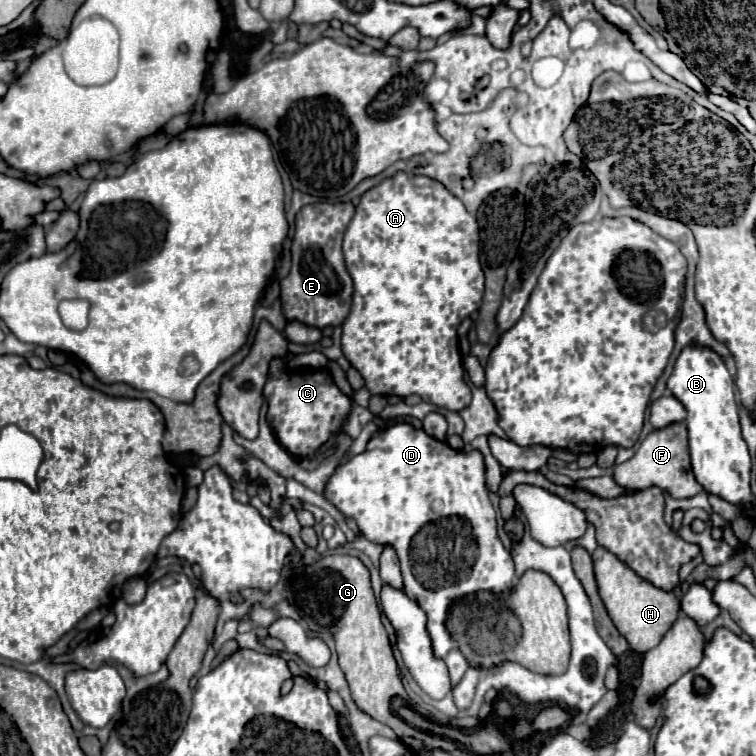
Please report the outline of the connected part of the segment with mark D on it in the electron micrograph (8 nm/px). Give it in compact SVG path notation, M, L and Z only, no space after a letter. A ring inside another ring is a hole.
M394 423L390 425L388 429L378 429L366 449L360 453L360 455L354 455L350 461L344 461L342 465L338 465L334 469L334 473L330 475L330 479L326 481L326 487L324 487L324 497L344 515L344 517L352 517L356 523L358 523L358 529L362 531L364 535L364 529L362 527L368 527L368 539L372 543L378 543L378 545L390 545L398 559L400 559L400 565L402 565L402 577L404 577L404 593L410 597L410 599L416 599L416 603L426 611L428 615L428 633L430 633L430 639L432 639L432 647L434 647L434 655L436 657L444 657L454 645L456 641L452 639L450 631L446 629L446 617L448 617L448 609L454 601L466 597L466 595L472 595L472 593L478 593L478 591L490 591L494 595L498 593L504 593L504 591L510 591L514 587L514 561L512 561L512 555L504 549L500 537L498 537L498 529L496 529L496 511L488 499L488 491L486 491L486 467L484 467L484 457L480 451L470 451L470 453L464 453L464 451L456 451L452 447L448 447L448 443L444 441L438 441L430 435L426 435L422 429L414 429L412 425L408 423ZM414 565L428 565L430 571L434 569L434 575L432 577L424 577L426 573L416 573Z

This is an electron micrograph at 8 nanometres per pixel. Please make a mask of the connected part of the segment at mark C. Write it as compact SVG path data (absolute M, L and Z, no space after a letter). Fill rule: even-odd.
M274 359L264 395L268 397L268 423L280 441L296 457L314 457L316 451L346 423L352 401L336 387L328 371L284 371L284 361Z

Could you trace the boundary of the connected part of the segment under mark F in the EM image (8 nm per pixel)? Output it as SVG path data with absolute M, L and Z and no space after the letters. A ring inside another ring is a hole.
M674 423L664 429L652 431L638 447L632 459L614 465L612 477L616 485L624 489L648 489L648 487L660 487L668 491L674 499L688 499L702 491L702 485L694 479L692 467L690 467L690 455L688 455L688 431L684 423Z

